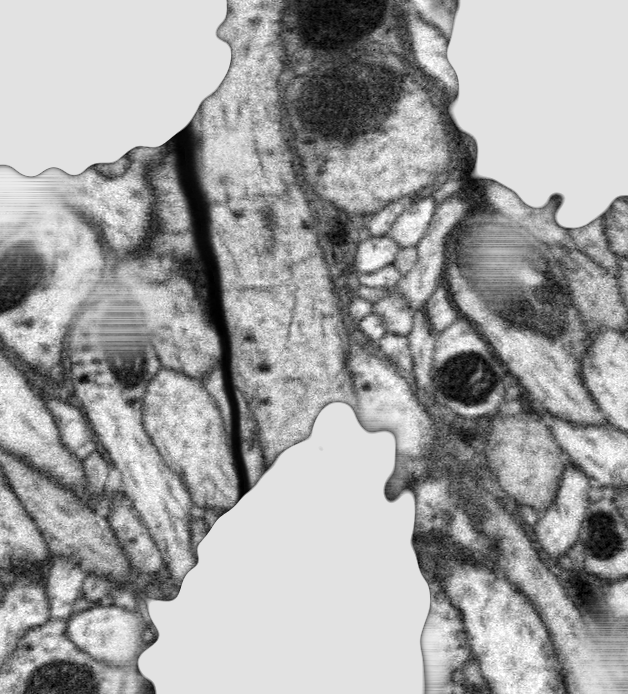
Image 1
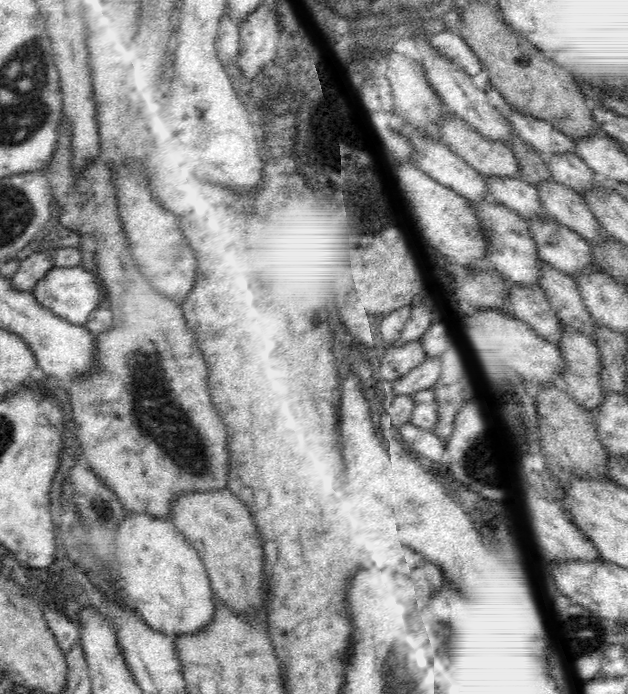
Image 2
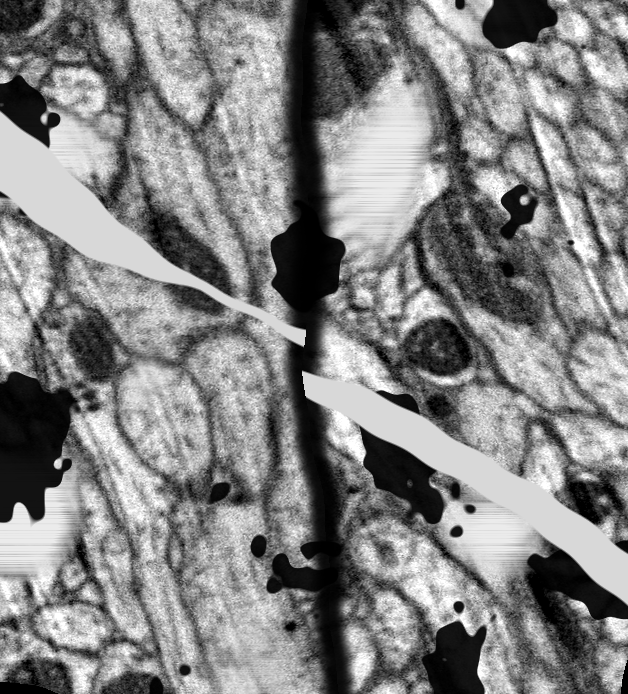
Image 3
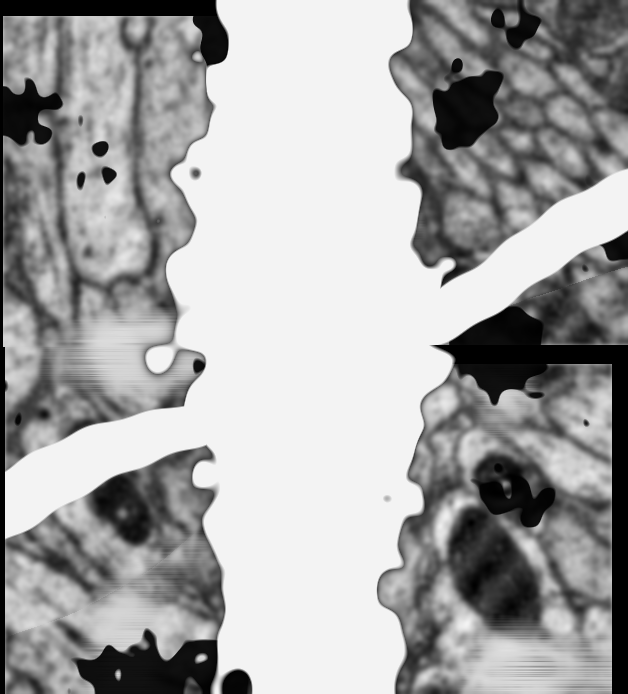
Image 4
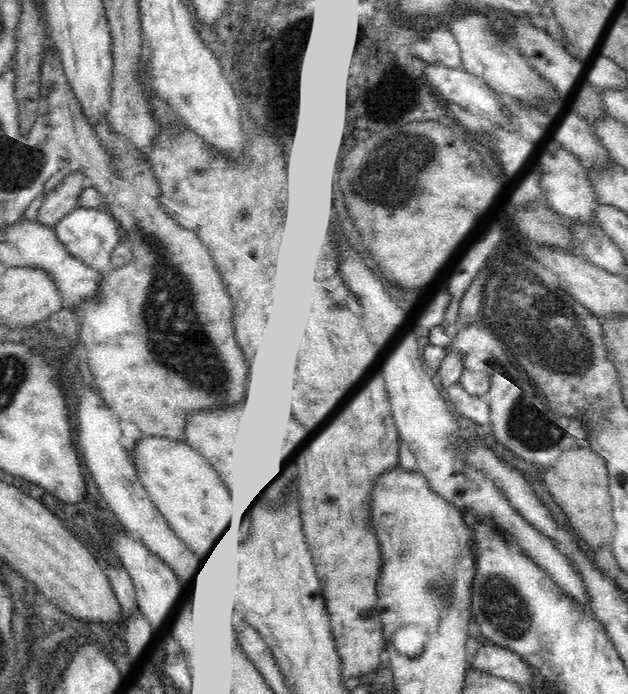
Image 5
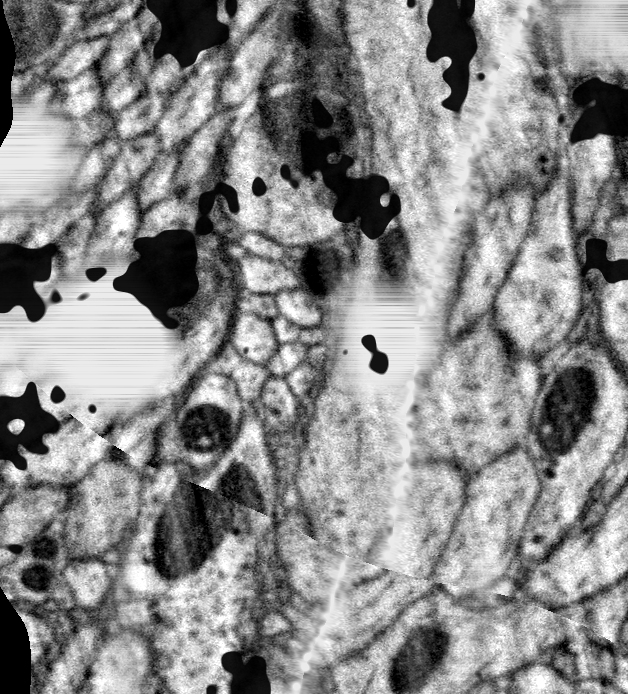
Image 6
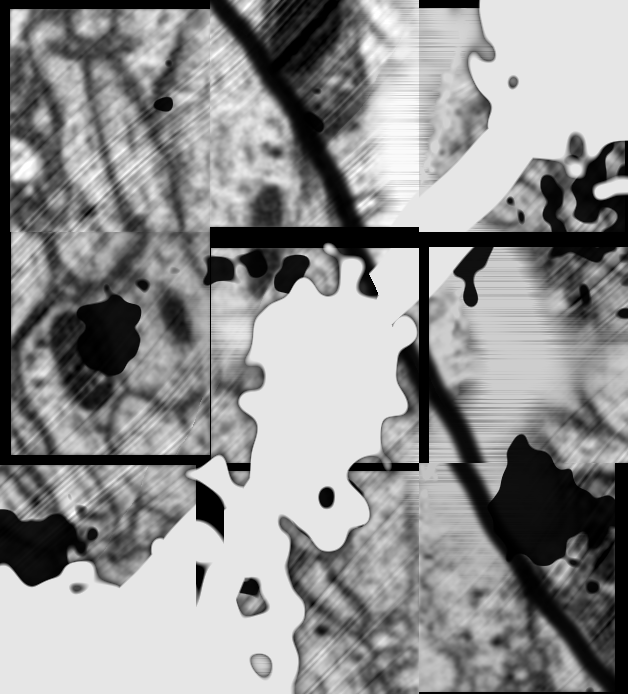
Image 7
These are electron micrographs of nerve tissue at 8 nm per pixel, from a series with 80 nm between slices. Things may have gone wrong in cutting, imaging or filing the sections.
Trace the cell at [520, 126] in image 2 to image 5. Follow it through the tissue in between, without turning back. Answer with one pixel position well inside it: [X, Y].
[603, 74]

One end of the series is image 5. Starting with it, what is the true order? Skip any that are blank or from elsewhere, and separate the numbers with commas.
5, 2, 3, 1, 7, 6, 4

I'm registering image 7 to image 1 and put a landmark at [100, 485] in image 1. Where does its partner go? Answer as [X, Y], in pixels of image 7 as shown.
[30, 512]

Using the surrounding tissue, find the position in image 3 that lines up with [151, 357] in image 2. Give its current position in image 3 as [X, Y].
[160, 169]

